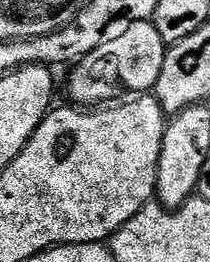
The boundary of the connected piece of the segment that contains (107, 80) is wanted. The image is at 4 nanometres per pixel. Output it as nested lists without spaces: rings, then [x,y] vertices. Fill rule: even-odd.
[[[153,22],[131,25],[99,45],[99,49],[82,57],[72,68],[74,71],[69,81],[69,95],[73,99],[70,100],[77,105],[105,105],[130,93],[152,92],[159,81],[159,73],[163,73],[166,50],[167,45],[163,37],[159,37],[159,29],[155,29]]]

